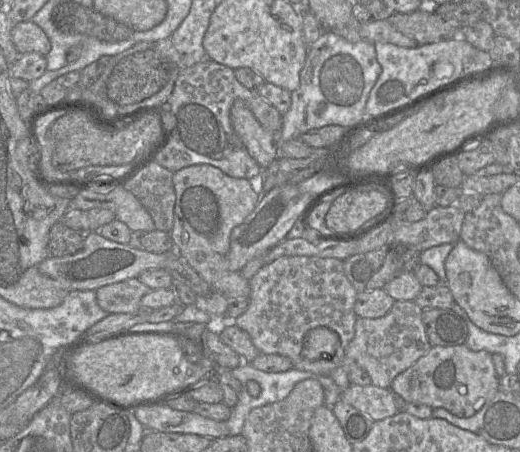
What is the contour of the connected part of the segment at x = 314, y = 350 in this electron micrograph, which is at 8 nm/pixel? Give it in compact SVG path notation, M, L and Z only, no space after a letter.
M319 326L306 333L300 354L309 361L327 359L335 354L339 343L339 336L336 332Z

